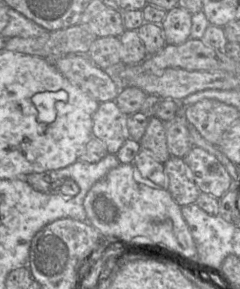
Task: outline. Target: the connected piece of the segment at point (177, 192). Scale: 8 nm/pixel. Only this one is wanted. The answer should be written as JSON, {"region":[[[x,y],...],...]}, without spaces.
{"region":[[[171,156],[165,163],[167,190],[175,202],[183,207],[194,204],[201,193],[191,177],[183,158]]]}

